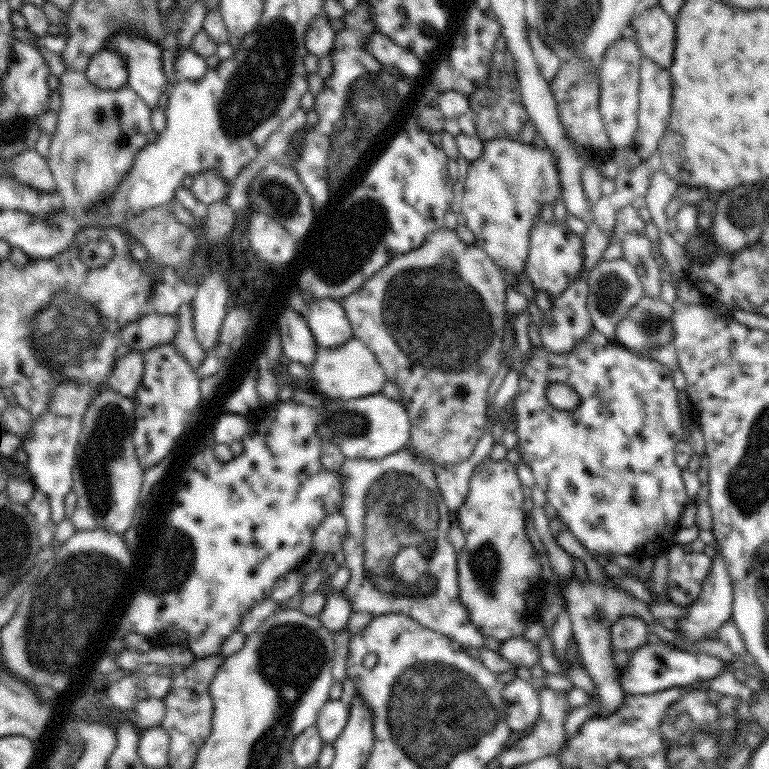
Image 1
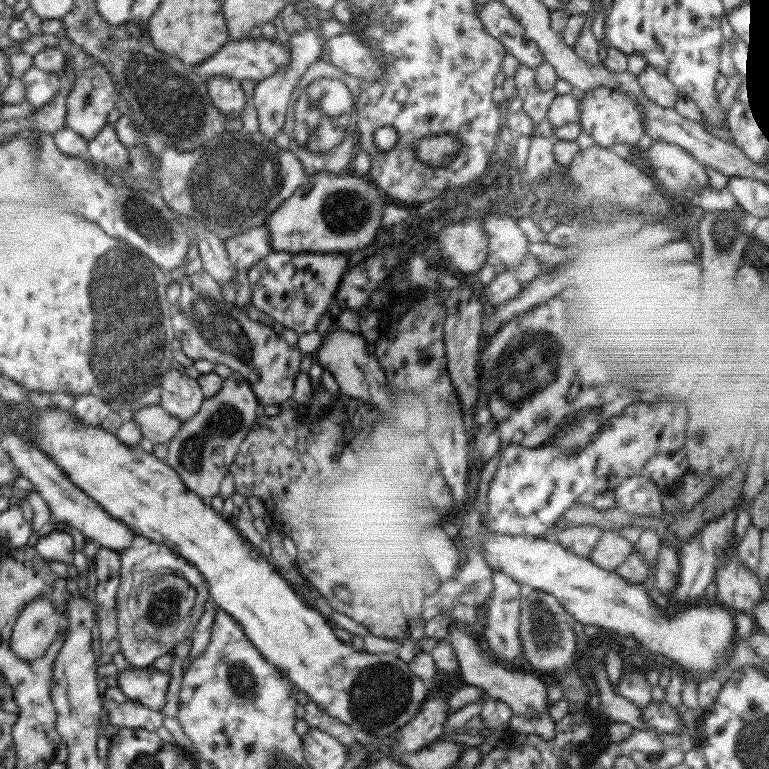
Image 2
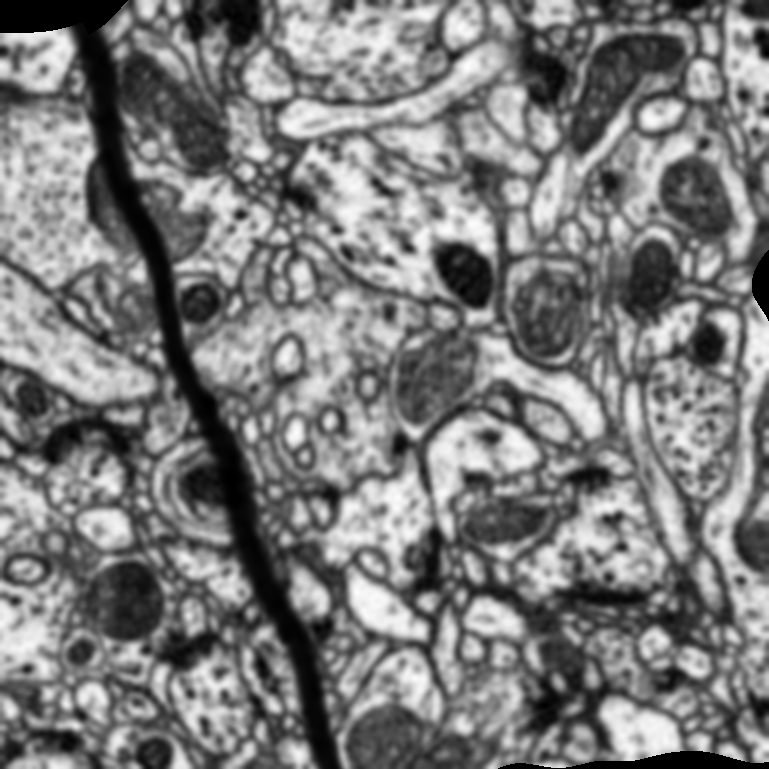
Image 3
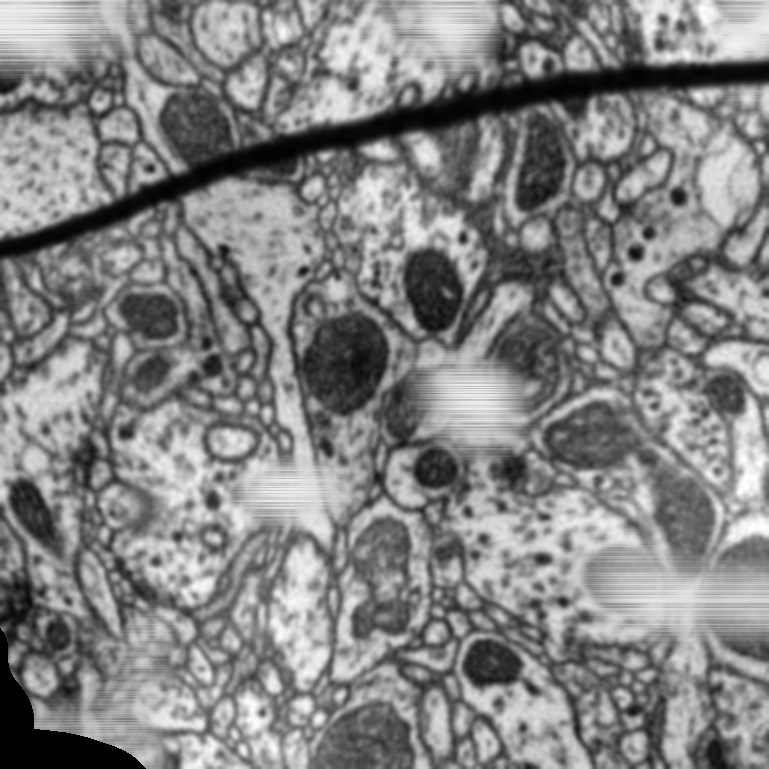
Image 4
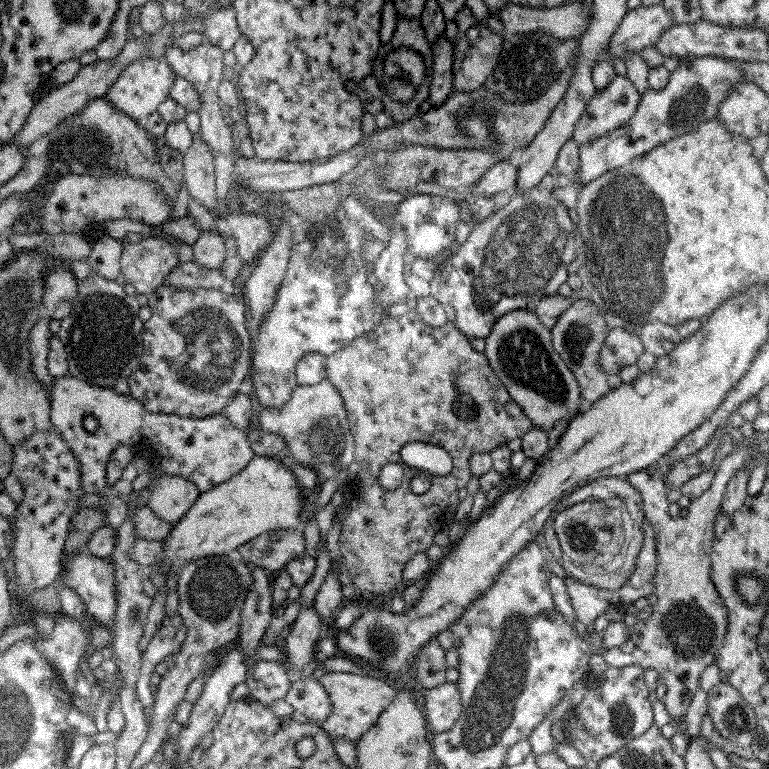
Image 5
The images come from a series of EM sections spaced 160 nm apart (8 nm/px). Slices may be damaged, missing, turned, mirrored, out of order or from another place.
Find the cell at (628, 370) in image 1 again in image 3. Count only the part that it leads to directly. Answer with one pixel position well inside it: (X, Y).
(234, 576)

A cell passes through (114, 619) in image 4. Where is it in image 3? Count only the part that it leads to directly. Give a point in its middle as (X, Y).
(107, 527)

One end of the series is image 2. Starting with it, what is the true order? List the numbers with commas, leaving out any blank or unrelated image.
2, 5, 3, 4, 1

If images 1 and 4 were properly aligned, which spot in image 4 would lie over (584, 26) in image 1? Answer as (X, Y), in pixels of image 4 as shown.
(185, 136)

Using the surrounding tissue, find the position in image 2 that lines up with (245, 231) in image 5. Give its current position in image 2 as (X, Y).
(485, 251)

